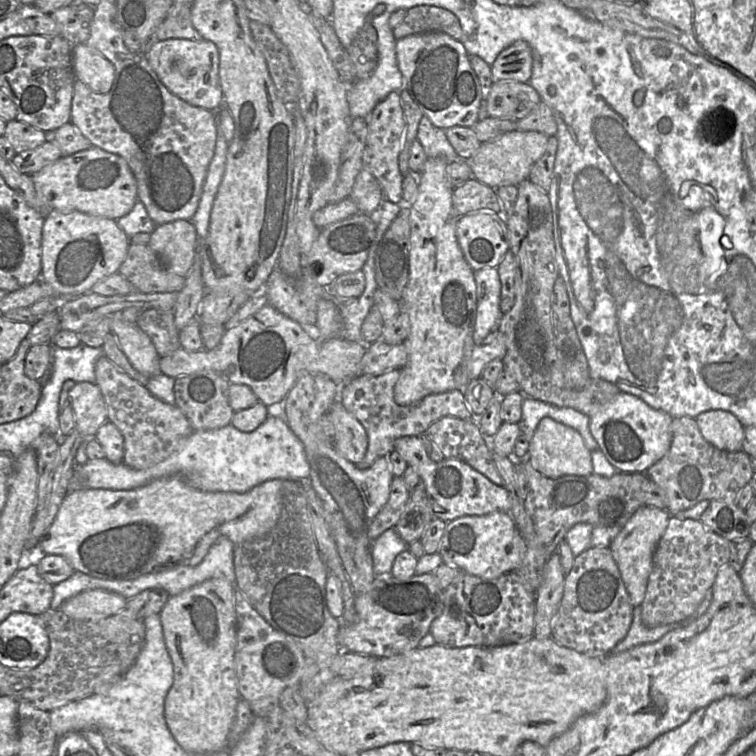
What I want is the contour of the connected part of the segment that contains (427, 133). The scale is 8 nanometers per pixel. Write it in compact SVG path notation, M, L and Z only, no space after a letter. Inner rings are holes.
M425 115L419 123L416 140L422 145L428 157L438 157L447 163L465 161L448 141L445 130L434 126Z

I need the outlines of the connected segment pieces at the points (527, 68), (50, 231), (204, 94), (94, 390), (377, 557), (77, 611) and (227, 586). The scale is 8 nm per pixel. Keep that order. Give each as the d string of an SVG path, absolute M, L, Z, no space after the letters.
M516 41L502 50L491 64L492 79L495 82L513 80L527 83L532 73L531 48L524 41Z
M53 210L45 217L42 229L40 280L47 283L60 299L38 300L29 307L31 313L41 317L50 311L58 311L63 299L92 292L95 283L118 272L130 243L130 237L114 219L80 211Z
M179 38L158 41L145 56L160 81L174 95L193 106L210 111L224 107L219 78L219 50L213 42Z
M78 382L69 391L77 429L85 438L93 438L107 421L107 409L96 383Z
M394 528L380 534L371 544L373 571L375 576L390 573L396 556L407 549L406 543Z
M105 590L83 591L66 600L59 610L75 620L98 621L126 607L127 599Z
M212 578L184 592L171 596L159 617L164 642L171 658L174 680L165 698L164 716L175 741L188 752L214 753L227 746L227 739L240 701L235 671L236 618L233 608L235 585L221 578Z

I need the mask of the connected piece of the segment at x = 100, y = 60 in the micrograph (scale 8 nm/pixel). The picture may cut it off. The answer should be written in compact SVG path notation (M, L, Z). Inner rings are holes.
M85 43L73 47L76 77L95 93L107 93L114 82L114 65Z

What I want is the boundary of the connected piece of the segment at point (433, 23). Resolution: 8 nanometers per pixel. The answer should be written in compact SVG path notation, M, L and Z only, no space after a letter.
M420 5L408 9L404 20L393 28L397 41L409 35L427 32L445 33L461 42L466 40L456 15L434 5Z

